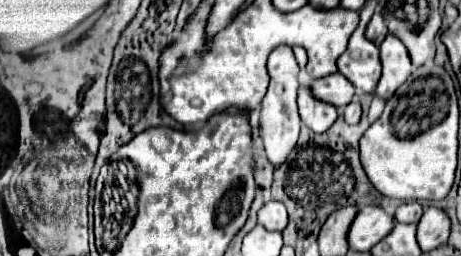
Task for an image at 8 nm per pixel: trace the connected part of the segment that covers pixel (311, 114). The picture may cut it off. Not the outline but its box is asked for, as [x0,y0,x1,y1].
[299,87,339,133]

